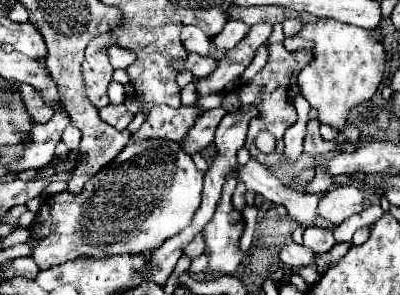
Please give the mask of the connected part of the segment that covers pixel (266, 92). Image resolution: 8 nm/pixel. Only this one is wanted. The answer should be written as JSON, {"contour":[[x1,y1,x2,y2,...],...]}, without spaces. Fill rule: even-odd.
{"contour":[[281,42,279,44,269,44,269,62,267,66,255,74,255,78,251,82,245,82,238,88,239,100,241,100,241,106,247,106,247,104,253,104,257,110,263,112,263,118,253,118,249,122,249,132,247,132,247,142,245,142,245,148,251,152,251,156,269,166,269,168,277,168,281,164,281,158,283,158,283,134,289,126,293,126,297,122,297,112,293,108,293,100,295,96,299,94,299,88,297,88,297,74,299,70,303,70,313,58,311,49,295,50,295,52,289,52],[259,130,269,130,275,138,277,138,277,150,273,154,261,154,255,146,255,136]]}

